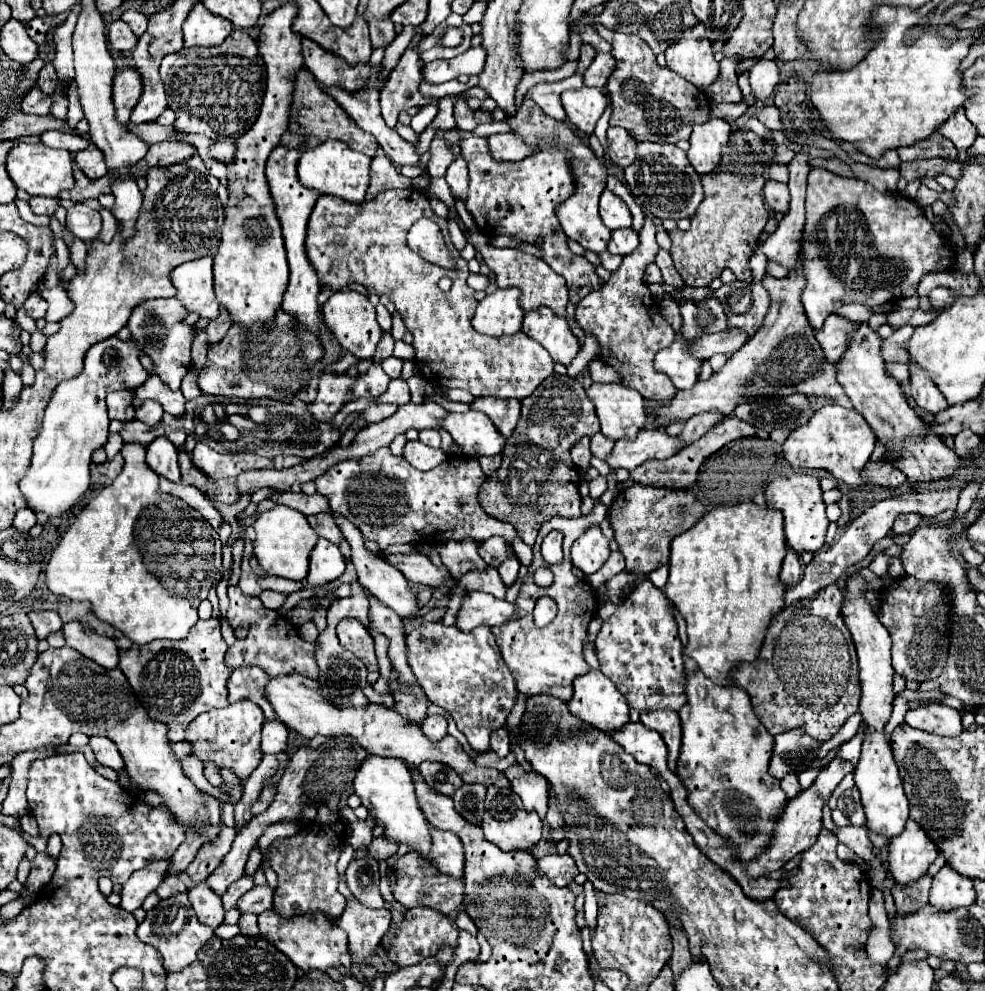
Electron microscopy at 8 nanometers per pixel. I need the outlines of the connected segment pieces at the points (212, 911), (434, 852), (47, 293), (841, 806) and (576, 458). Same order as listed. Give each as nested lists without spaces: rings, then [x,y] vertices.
[[[204,882],[198,884],[196,888],[188,890],[188,896],[190,896],[196,916],[202,924],[206,924],[210,928],[218,928],[224,922],[226,910],[222,906],[222,898],[216,896]]]
[[[430,828],[432,846],[428,852],[430,862],[448,876],[462,876],[464,872],[464,848],[462,842],[452,834],[444,830]]]
[[[56,286],[56,288],[50,288],[50,290],[42,290],[40,292],[42,298],[48,302],[48,312],[46,312],[46,322],[60,322],[62,318],[70,316],[72,310],[74,310],[74,304],[72,300],[68,298],[66,290]]]
[[[850,788],[846,790],[840,798],[838,798],[838,810],[854,824],[854,826],[862,826],[866,824],[866,818],[864,818],[864,810],[862,810],[862,804],[860,804],[860,794],[858,794],[858,788]]]
[[[590,438],[578,440],[578,442],[572,446],[572,462],[574,462],[580,470],[586,472],[588,464],[590,464],[590,458],[592,458],[592,454],[590,454]]]

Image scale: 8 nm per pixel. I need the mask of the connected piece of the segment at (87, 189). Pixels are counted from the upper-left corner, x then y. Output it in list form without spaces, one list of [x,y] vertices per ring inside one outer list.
[[[74,168],[74,178],[76,178],[76,186],[72,190],[64,190],[60,192],[60,200],[68,198],[72,202],[82,202],[86,198],[98,198],[100,194],[108,194],[110,188],[108,188],[108,176],[100,178],[100,180],[88,180],[80,168]]]

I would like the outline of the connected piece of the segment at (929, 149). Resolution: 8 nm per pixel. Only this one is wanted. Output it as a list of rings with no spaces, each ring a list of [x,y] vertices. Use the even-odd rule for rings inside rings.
[[[936,132],[934,136],[930,136],[930,140],[924,140],[920,144],[908,146],[908,148],[900,148],[898,150],[902,162],[914,162],[914,160],[928,160],[928,158],[944,158],[944,160],[956,160],[958,152],[954,148],[954,144],[940,136],[940,132]]]

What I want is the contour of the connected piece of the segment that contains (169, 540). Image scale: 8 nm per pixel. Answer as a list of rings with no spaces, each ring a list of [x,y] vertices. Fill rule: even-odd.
[[[124,444],[124,468],[120,476],[92,498],[76,516],[74,524],[62,536],[48,568],[46,584],[56,596],[88,600],[100,620],[112,624],[134,644],[148,644],[158,638],[180,640],[198,620],[198,606],[208,596],[214,576],[222,566],[222,546],[218,532],[200,518],[200,512],[188,508],[180,498],[160,492],[158,476],[144,462],[146,446]]]

